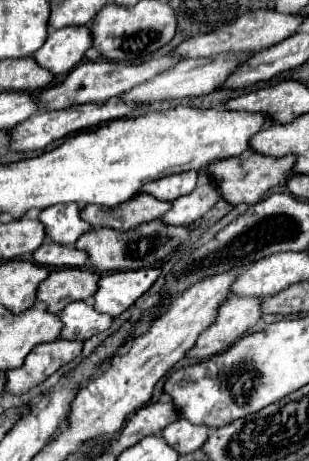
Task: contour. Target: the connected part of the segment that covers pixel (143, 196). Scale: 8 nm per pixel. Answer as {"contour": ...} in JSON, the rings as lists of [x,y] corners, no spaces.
{"contour":[[[138,193],[130,201],[114,207],[114,209],[102,209],[98,211],[98,205],[88,205],[82,209],[84,221],[88,221],[94,227],[112,227],[112,229],[134,229],[142,223],[150,223],[154,219],[160,219],[162,213],[170,209],[170,203],[158,201],[150,193]]]}

